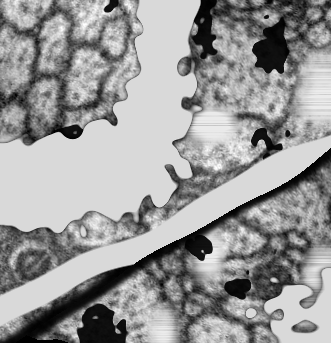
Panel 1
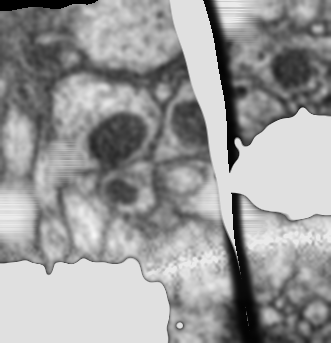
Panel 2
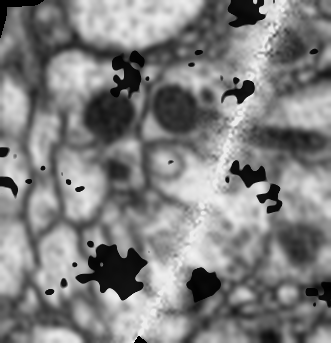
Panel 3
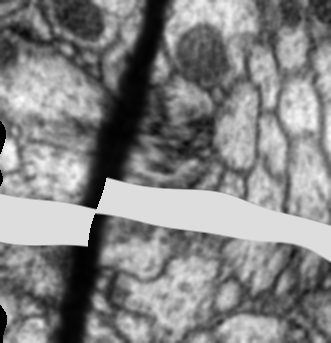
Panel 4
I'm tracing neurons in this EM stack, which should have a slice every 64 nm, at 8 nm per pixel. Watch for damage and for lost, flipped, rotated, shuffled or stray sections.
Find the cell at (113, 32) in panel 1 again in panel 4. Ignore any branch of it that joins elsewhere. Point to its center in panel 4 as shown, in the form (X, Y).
(232, 186)

